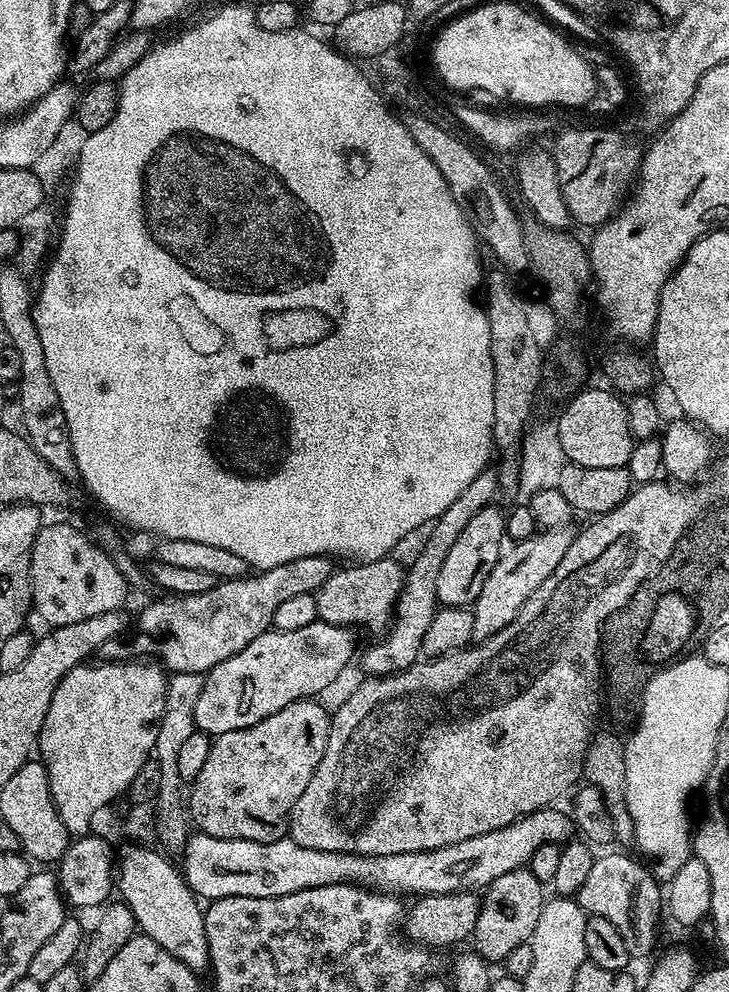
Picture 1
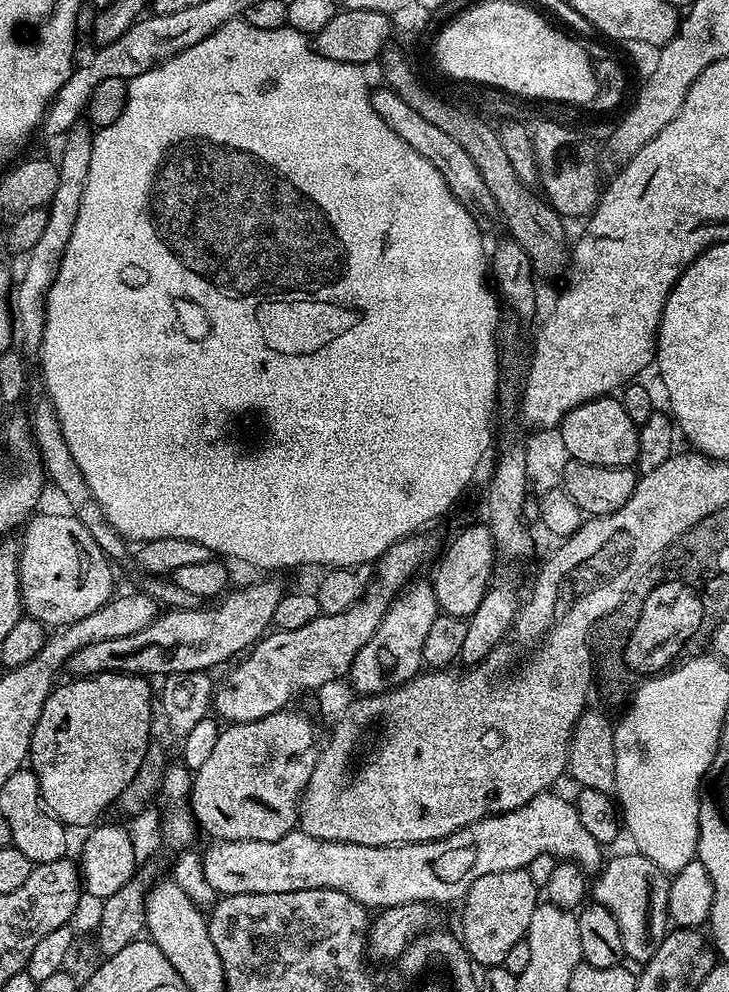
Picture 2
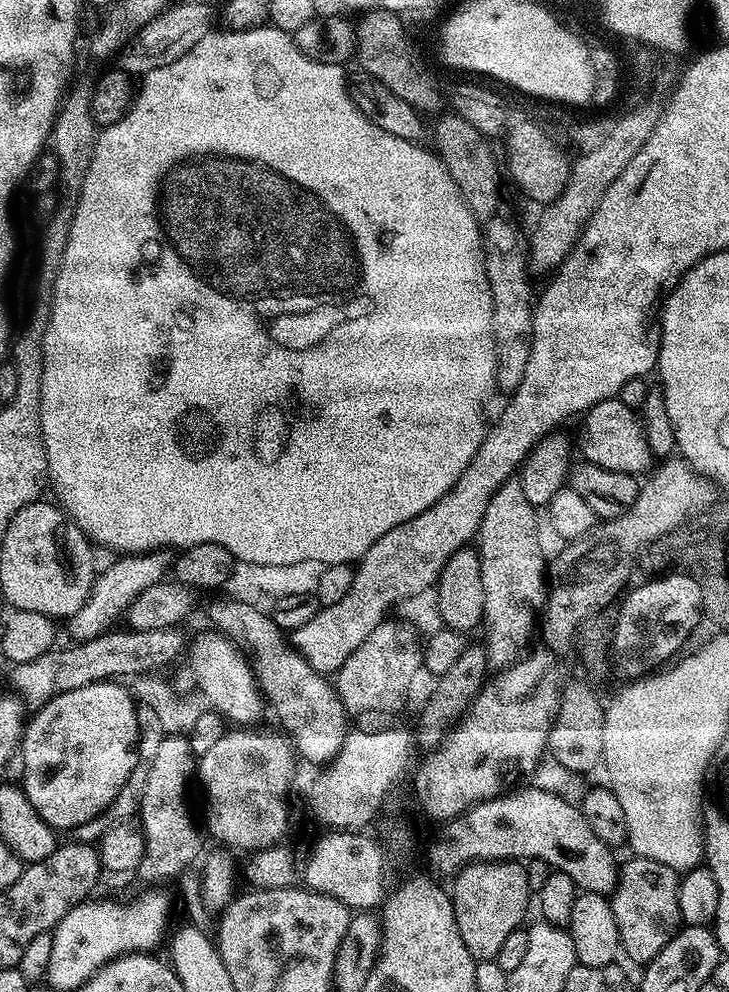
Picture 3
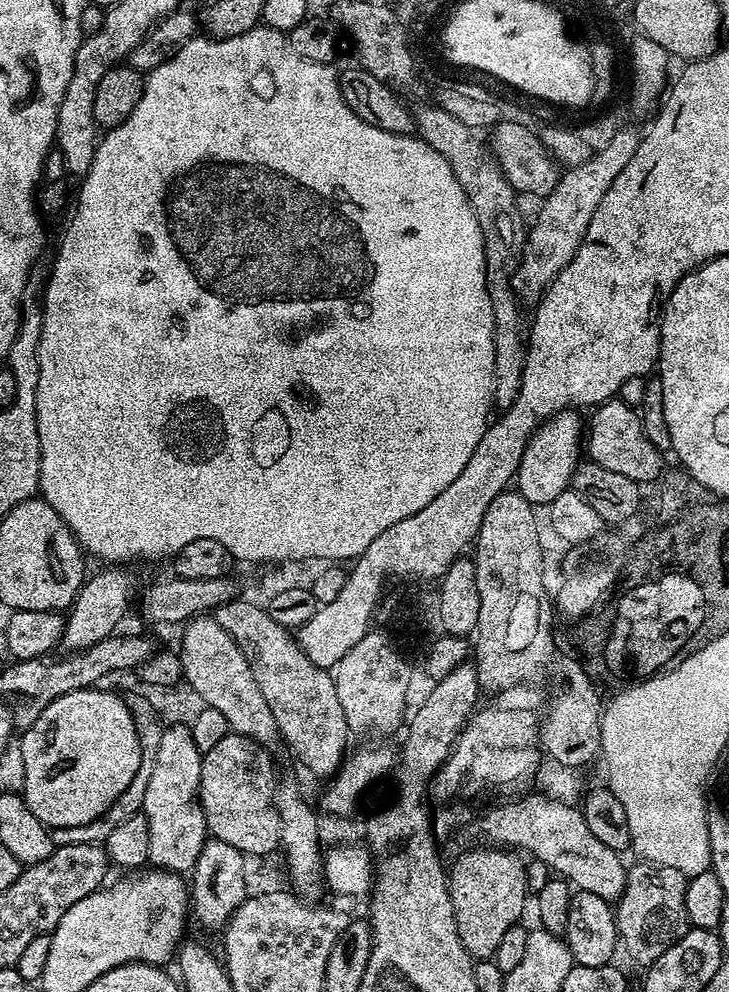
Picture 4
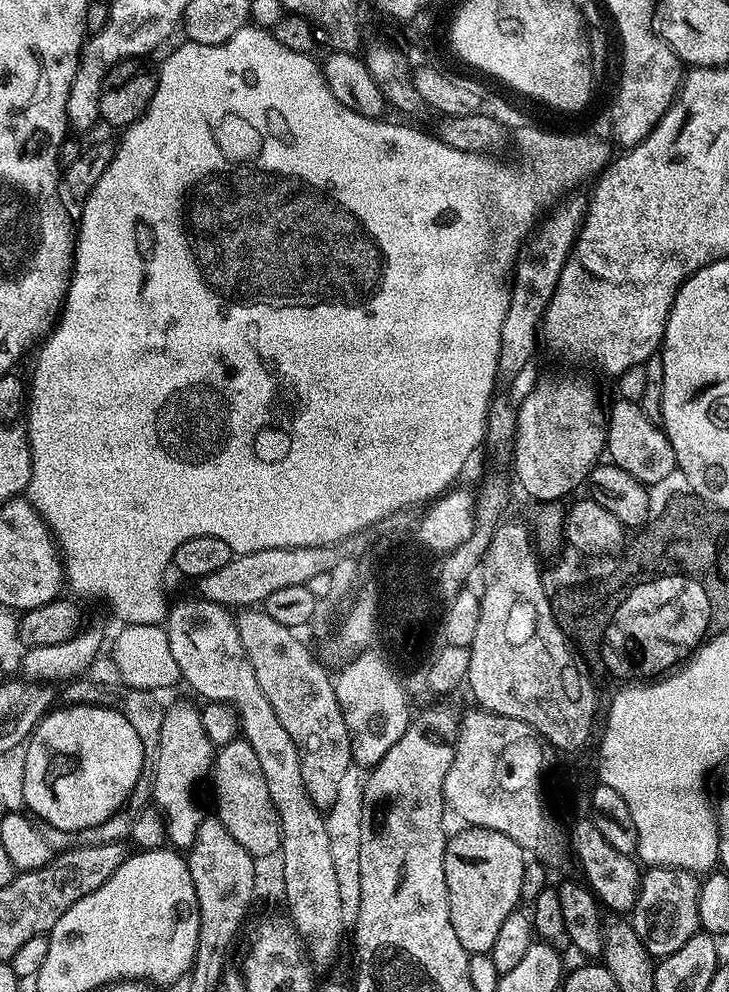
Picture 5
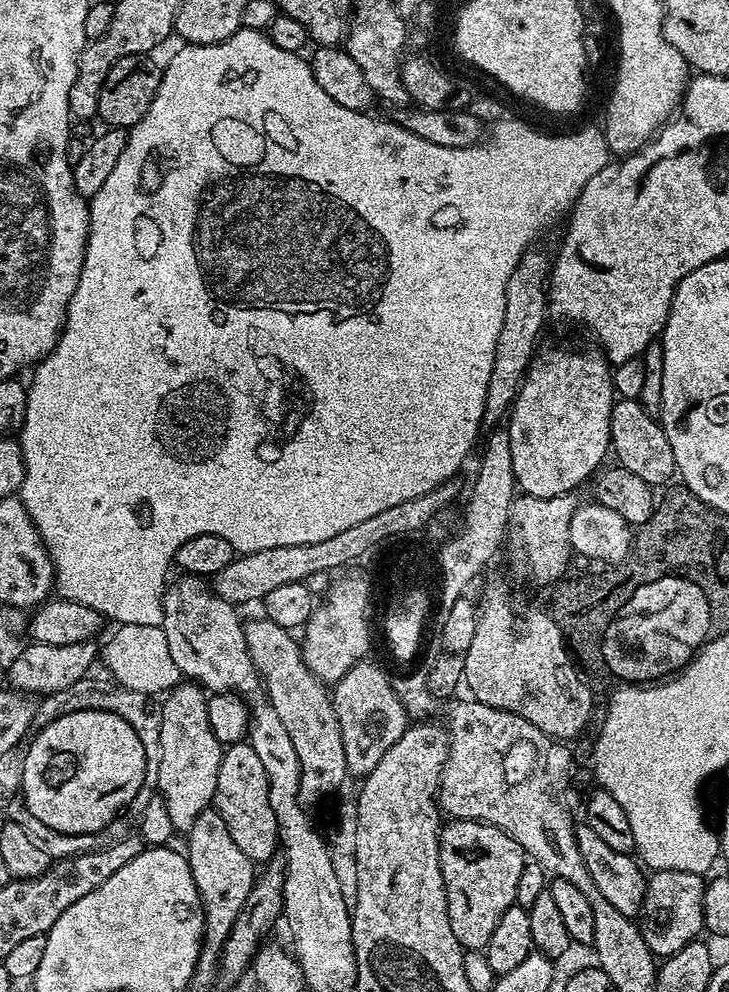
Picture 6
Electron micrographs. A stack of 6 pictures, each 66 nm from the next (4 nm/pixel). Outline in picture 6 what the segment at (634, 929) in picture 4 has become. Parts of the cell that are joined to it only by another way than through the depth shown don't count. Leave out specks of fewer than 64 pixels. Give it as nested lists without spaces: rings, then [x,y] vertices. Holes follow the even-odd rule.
[[[686,870],[653,871],[647,877],[639,925],[646,946],[653,956],[670,957],[704,932],[705,883],[705,877],[701,873]]]

